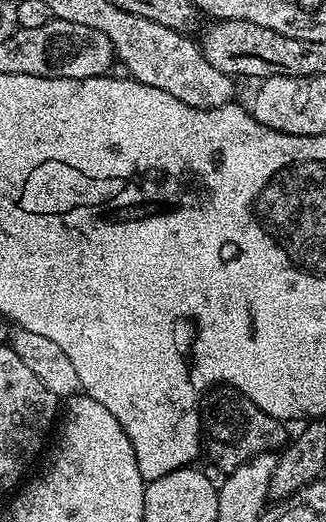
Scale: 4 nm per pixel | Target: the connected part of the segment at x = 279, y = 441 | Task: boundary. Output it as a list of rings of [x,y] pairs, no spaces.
[[[214,388],[203,397],[200,403],[200,421],[204,454],[207,454],[222,472],[240,468],[250,458],[258,454],[278,452],[287,445],[287,423],[280,418],[268,416],[248,396],[239,394],[230,388]]]

